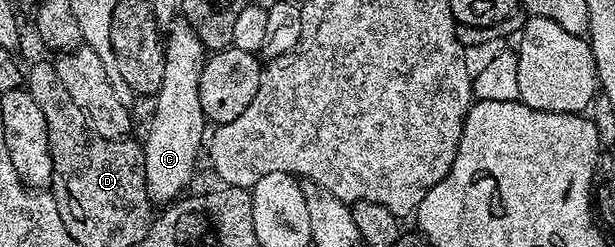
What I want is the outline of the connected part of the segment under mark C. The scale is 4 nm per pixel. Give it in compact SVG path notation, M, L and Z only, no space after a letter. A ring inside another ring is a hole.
M176 17L166 33L163 55L165 76L161 80L158 94L153 98L155 111L151 114L147 142L142 143L147 194L155 204L170 204L186 191L183 189L190 184L191 177L195 174L195 161L199 158L199 149L202 146L204 149L205 146L205 119L199 91L199 74L203 71L205 47L186 18Z

